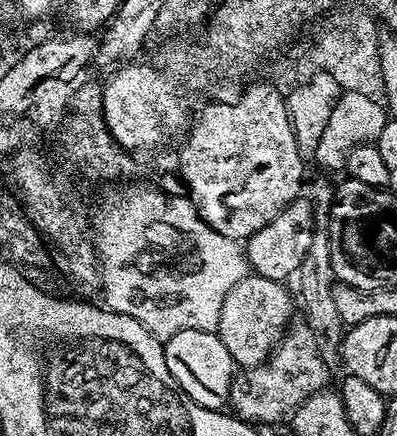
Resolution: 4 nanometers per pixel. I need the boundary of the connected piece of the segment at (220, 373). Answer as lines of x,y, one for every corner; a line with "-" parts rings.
180,331
165,338
164,359
168,363
168,371
172,371
172,379
180,383
180,387
197,405
219,411
227,408
230,388
234,386
236,366
232,355
228,355
228,347
224,347
217,332

